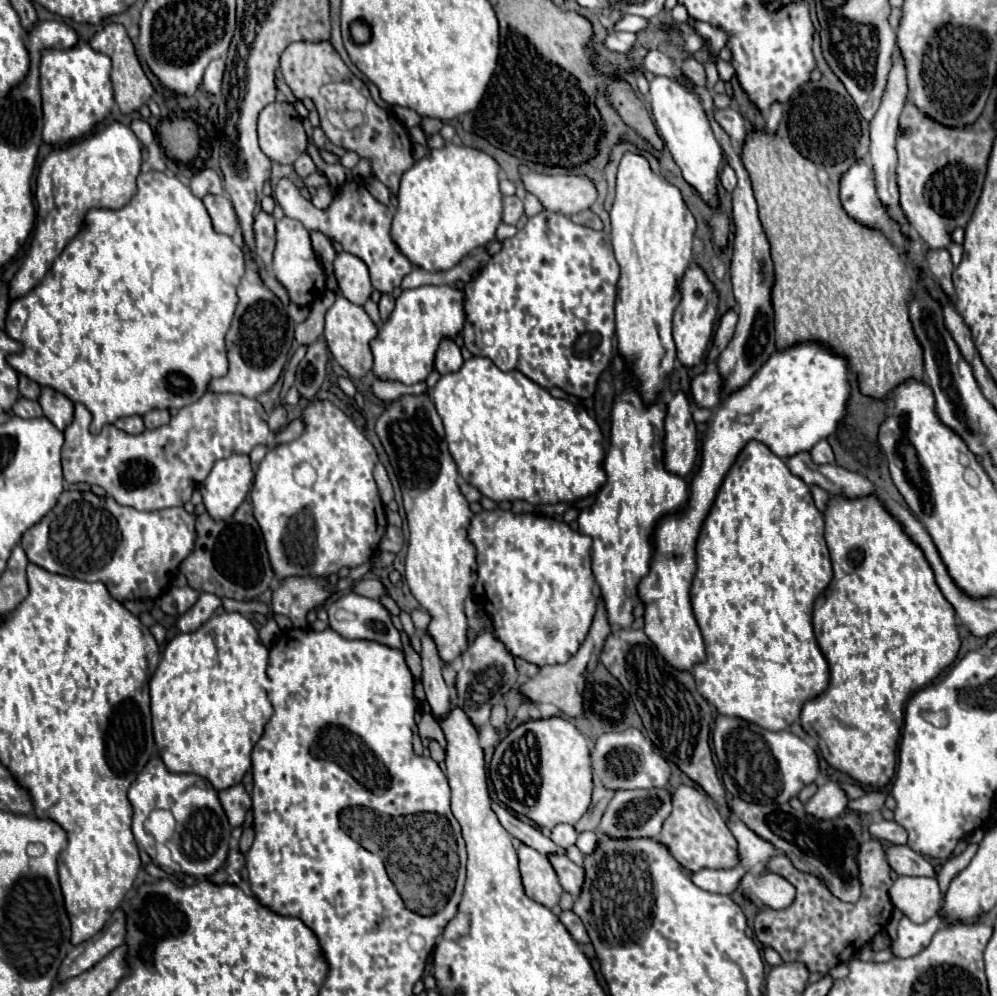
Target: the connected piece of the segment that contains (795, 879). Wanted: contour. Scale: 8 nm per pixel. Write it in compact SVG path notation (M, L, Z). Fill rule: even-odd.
M880 840L860 844L858 868L862 894L856 904L846 904L842 900L836 900L836 896L832 896L828 888L824 888L824 884L816 880L816 876L808 876L808 872L800 872L798 868L794 868L788 856L778 854L770 858L766 870L786 878L796 888L796 898L784 910L758 910L754 920L756 938L764 946L774 948L784 962L802 962L808 968L808 972L818 972L822 976L826 976L830 968L848 962L866 942L870 942L888 924L894 910L888 896L888 890L892 886L892 870L888 866L884 844Z

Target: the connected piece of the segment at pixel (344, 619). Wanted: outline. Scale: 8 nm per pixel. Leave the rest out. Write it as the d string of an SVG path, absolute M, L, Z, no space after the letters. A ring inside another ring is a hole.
M350 592L350 594L338 598L336 602L330 604L328 622L330 622L330 628L334 632L338 632L340 636L344 636L348 640L372 640L372 642L378 642L378 644L384 644L388 648L396 648L396 650L404 652L400 634L392 624L390 612L382 606L380 600L372 600L372 598L366 598L362 594Z

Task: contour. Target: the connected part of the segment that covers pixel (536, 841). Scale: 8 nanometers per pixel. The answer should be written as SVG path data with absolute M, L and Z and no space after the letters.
M492 804L492 808L494 808L494 812L496 812L496 816L498 816L498 820L500 820L500 824L514 836L514 838L518 838L520 842L524 842L526 846L530 846L530 848L534 848L534 850L538 850L540 854L550 854L550 852L564 852L562 848L558 848L548 836L544 836L540 830L536 830L534 826L530 826L530 824L526 824L526 822L522 822L520 818L516 818L506 806L502 806L502 804Z

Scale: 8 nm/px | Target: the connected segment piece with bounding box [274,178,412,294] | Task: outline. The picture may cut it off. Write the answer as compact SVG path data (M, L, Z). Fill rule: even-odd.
M282 178L276 184L274 200L282 206L282 210L288 218L300 220L304 224L304 228L308 228L308 230L320 230L328 238L334 238L336 242L340 242L346 252L364 260L364 264L370 270L372 286L378 292L392 294L392 290L396 286L400 286L402 278L412 270L410 260L400 252L396 242L390 238L392 210L388 206L380 204L378 200L374 200L372 194L366 190L366 186L358 184L356 180L350 180L340 188L338 198L330 204L328 210L318 210L311 201L301 195L297 187L296 202L288 202L288 198L286 198L286 178Z

